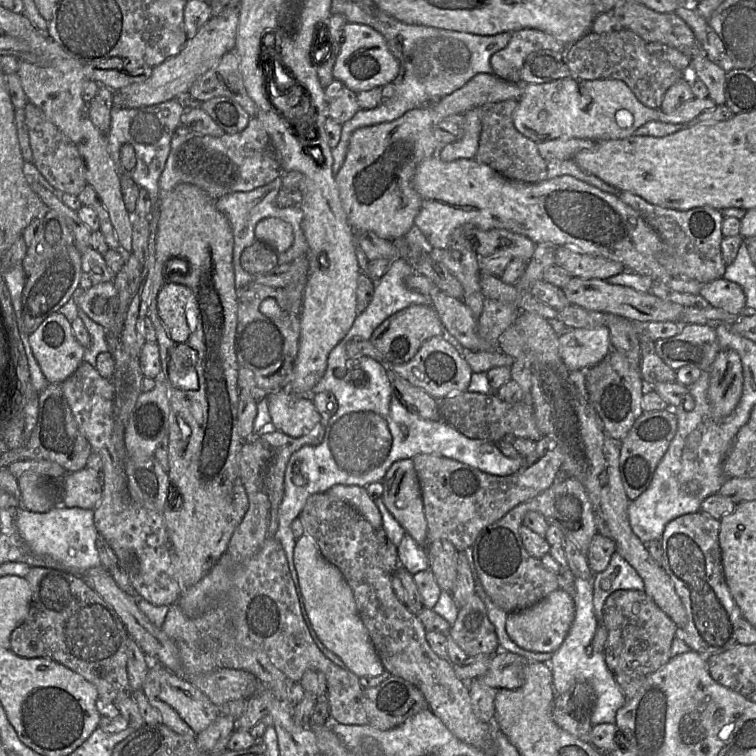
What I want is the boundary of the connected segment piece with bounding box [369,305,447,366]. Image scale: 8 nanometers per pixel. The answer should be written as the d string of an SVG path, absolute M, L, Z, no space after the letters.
M412 305L392 315L373 332L370 342L381 353L386 366L400 365L416 356L422 344L436 336L447 336L433 306Z

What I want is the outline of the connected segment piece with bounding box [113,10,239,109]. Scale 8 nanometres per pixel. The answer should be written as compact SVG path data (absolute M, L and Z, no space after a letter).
M238 10L211 17L194 37L187 39L177 55L152 68L151 75L145 81L130 84L114 92L113 107L148 107L185 95L200 76L211 70L226 53L235 50L238 20Z

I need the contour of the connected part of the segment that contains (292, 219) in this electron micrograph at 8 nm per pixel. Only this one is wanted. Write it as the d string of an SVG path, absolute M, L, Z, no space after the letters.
M282 175L272 182L251 191L233 192L216 200L217 209L227 217L233 232L233 265L235 271L235 287L238 292L241 289L246 288L253 279L253 277L241 267L240 257L246 248L252 246L257 241L254 230L260 221L273 217L279 218L292 226L293 242L288 250L278 254L278 265L283 265L306 256L308 252L308 245L301 229L301 222L303 220L303 212L301 208L297 206L280 208L276 205L276 197L279 194L281 185Z

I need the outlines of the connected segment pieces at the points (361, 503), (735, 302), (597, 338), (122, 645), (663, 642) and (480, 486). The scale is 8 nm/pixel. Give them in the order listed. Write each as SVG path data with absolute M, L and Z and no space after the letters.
M335 485L327 493L352 506L375 530L383 528L382 517L377 508L377 504L369 497L365 488Z
M719 278L705 283L699 295L712 307L722 309L735 316L745 314L745 294L737 283Z
M607 326L570 328L559 337L559 354L570 370L583 370L598 364L612 349Z
M30 567L24 578L30 585L32 601L26 618L11 634L10 649L20 657L45 657L66 666L92 683L104 703L114 703L121 692L130 692L126 665L128 633L113 607L83 577L67 571Z
M618 590L605 601L602 624L608 637L605 662L613 674L638 673L646 676L664 666L671 658L671 644L678 627L644 591Z
M548 437L537 441L532 464L525 464L528 467L524 465L517 473L510 476L494 476L444 456L429 454L415 456L413 465L423 498L428 542L445 539L451 542L458 552L468 551L484 529L501 520L515 507L548 490L556 482L562 461L561 449L554 440Z

